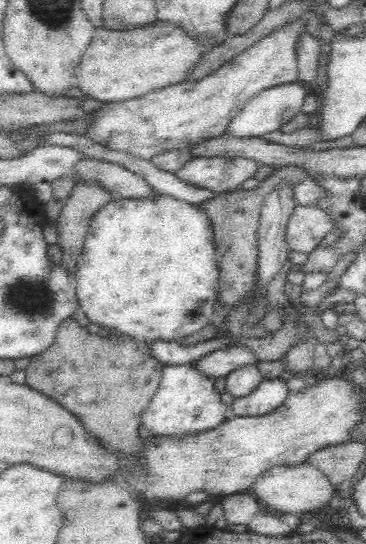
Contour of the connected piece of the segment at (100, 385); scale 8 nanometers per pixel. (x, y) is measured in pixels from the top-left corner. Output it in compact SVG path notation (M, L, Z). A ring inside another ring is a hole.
M70 314L60 323L52 345L42 353L32 356L29 366L25 369L25 382L36 391L44 393L56 401L66 411L70 411L80 421L86 433L92 435L98 444L118 454L122 460L130 460L128 474L132 478L142 478L149 475L149 470L144 466L147 447L140 438L140 425L144 408L158 387L161 371L164 364L152 354L150 343L146 340L134 339L128 334L115 332L90 333L86 325L82 325L76 315Z

